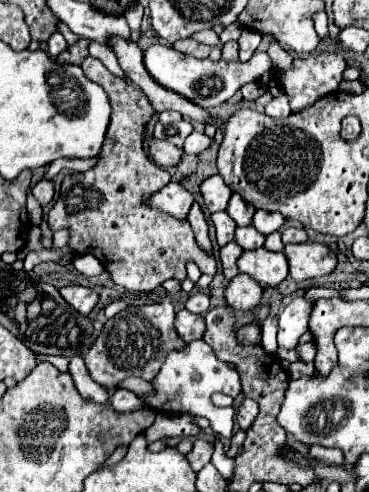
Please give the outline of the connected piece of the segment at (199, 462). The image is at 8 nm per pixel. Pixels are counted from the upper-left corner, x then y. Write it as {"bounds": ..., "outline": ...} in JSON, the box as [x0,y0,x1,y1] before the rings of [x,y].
{"bounds":[186,439,214,473],"outline":[[[206,439],[194,441],[192,450],[186,455],[186,458],[195,473],[198,473],[210,461],[212,451],[214,451],[214,447],[210,445],[210,441],[206,441]]]}

